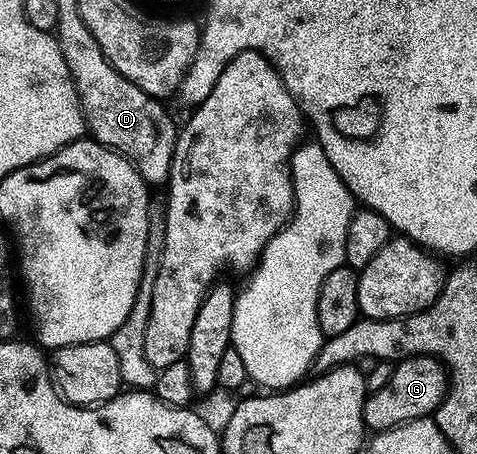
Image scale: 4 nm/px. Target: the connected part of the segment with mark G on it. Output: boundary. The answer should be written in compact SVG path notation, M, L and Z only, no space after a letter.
M428 354L399 359L393 365L390 380L382 388L371 391L364 399L364 425L369 431L379 432L401 426L415 418L435 415L448 392L450 379L445 365Z

